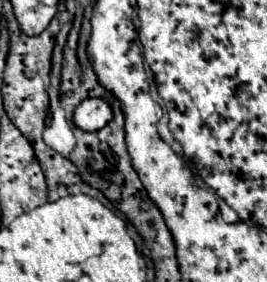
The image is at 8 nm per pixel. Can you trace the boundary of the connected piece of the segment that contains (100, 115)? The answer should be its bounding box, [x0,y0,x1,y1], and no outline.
[74,99,112,131]

